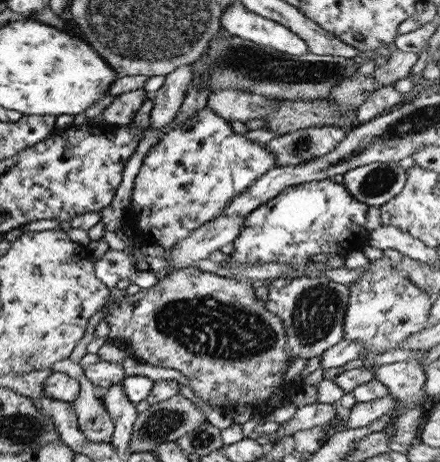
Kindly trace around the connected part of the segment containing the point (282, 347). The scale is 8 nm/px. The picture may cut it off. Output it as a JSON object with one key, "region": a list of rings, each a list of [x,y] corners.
{"region":[[[195,266],[183,268],[181,270],[171,271],[166,276],[163,276],[158,280],[157,284],[154,284],[151,288],[141,289],[136,294],[126,293],[123,298],[116,301],[110,294],[107,298],[104,308],[107,308],[107,314],[103,317],[104,320],[110,326],[110,332],[108,334],[110,339],[117,338],[131,344],[133,356],[141,361],[153,364],[153,366],[160,366],[161,368],[175,368],[179,372],[183,373],[190,381],[190,388],[197,398],[203,399],[210,405],[215,405],[220,409],[231,412],[233,407],[237,404],[249,404],[253,405],[257,410],[263,407],[269,398],[273,396],[286,396],[283,389],[285,372],[291,363],[295,361],[293,356],[289,356],[288,348],[286,348],[286,340],[283,321],[276,314],[269,312],[266,305],[257,299],[255,290],[252,288],[252,282],[245,279],[228,278],[220,275],[216,275],[211,272],[201,271]]]}

